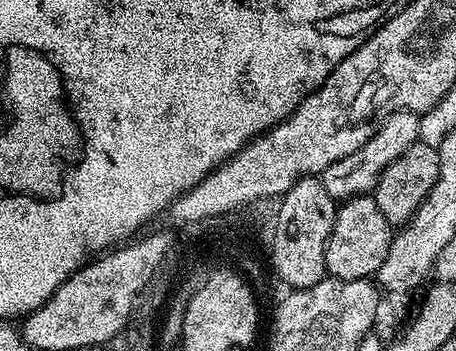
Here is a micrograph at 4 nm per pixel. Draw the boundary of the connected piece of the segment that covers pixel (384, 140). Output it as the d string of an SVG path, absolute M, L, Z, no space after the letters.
M395 110L380 124L374 136L370 136L370 140L366 140L366 144L358 148L358 152L342 156L342 160L330 164L330 168L326 168L323 174L319 175L320 183L326 188L326 192L330 192L330 196L337 200L357 198L359 194L371 195L382 172L386 172L386 168L390 168L390 164L394 164L394 160L398 160L398 156L402 156L406 148L420 141L420 117L421 115L414 113L413 110Z

